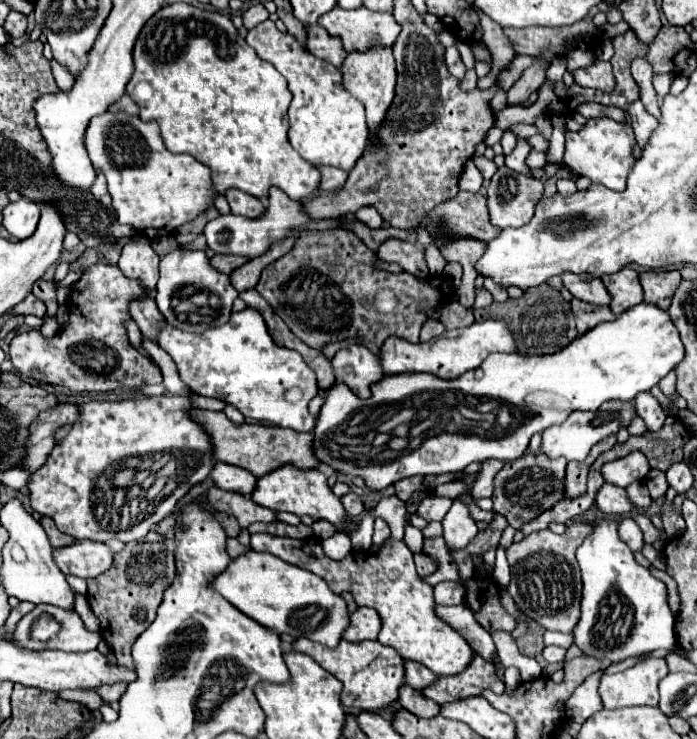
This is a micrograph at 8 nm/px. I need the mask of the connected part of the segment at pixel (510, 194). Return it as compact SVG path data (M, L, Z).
M506 166L498 168L488 186L490 222L498 228L518 228L526 224L542 192L544 186L540 180L518 174Z

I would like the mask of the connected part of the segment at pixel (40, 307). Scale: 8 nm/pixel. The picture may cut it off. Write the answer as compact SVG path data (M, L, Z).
M30 294L26 300L22 300L20 304L16 304L10 314L12 316L18 316L18 314L34 314L34 316L44 316L46 312L46 306L42 300L38 300L34 294Z

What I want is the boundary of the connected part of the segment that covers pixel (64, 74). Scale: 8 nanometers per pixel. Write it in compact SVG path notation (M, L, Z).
M54 58L50 60L50 66L52 66L52 74L54 74L54 78L56 78L56 84L58 84L58 88L64 88L64 90L66 90L66 88L72 84L74 76L70 76L70 72L64 68L64 64L56 62Z

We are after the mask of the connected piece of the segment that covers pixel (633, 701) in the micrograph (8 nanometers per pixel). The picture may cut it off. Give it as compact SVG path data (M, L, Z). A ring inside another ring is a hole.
M646 658L624 672L604 674L598 688L604 708L658 706L658 680L666 674L668 668L662 658Z

